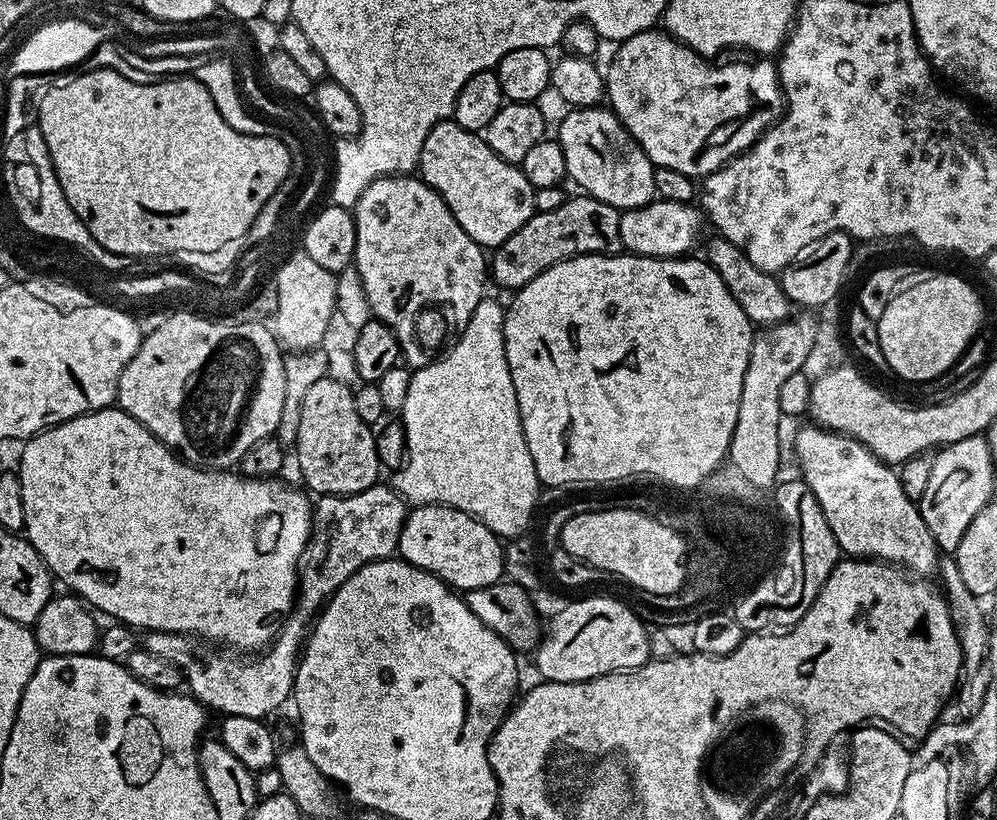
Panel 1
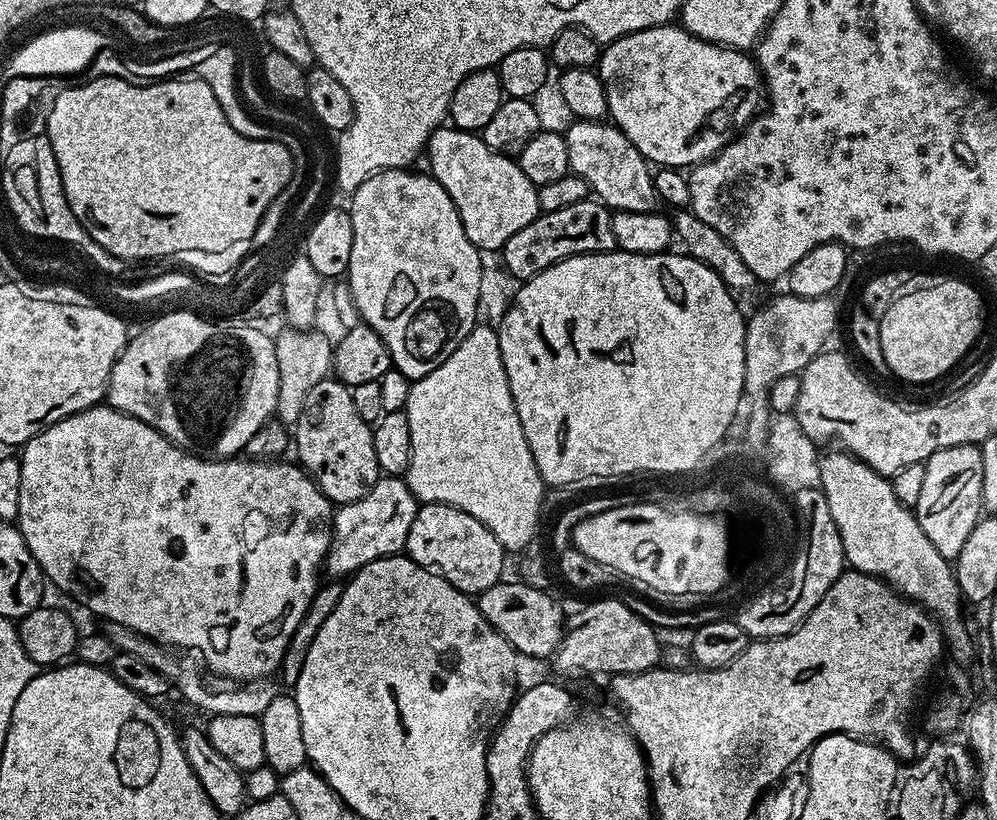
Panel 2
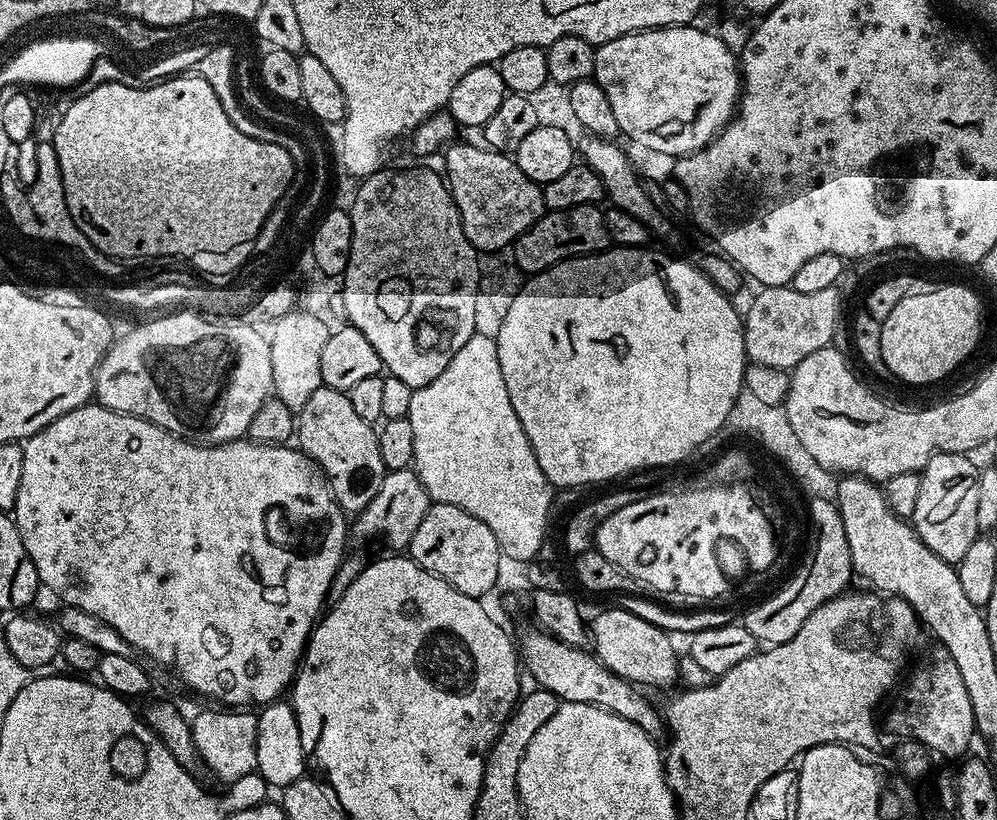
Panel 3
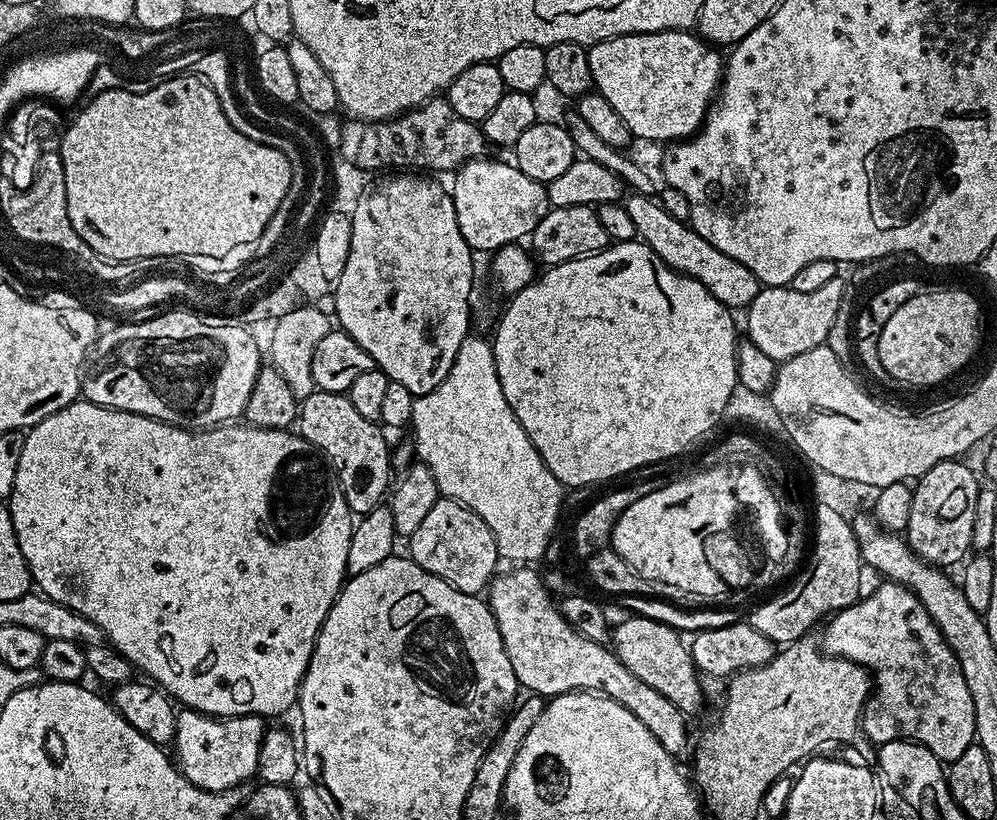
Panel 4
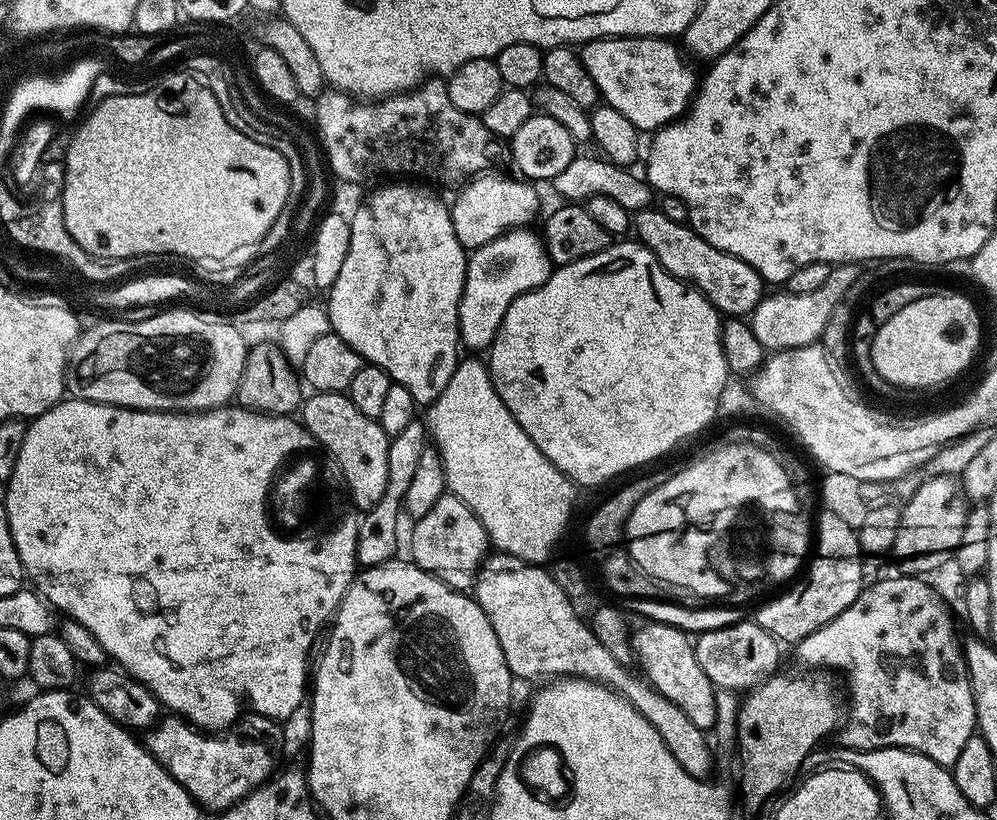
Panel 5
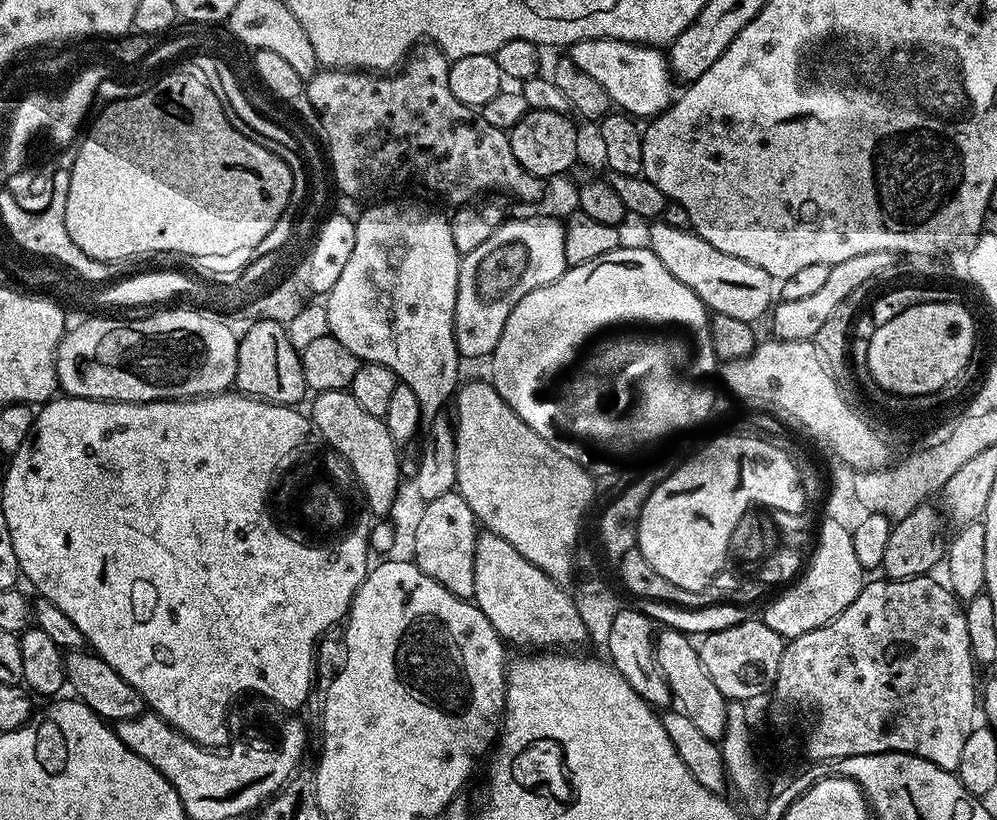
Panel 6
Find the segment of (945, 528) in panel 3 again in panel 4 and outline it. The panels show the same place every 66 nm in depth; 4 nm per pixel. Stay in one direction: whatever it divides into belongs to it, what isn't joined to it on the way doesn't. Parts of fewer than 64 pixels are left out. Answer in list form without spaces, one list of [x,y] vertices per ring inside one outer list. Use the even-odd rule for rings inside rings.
[[[959,459],[938,462],[938,466],[934,466],[924,476],[919,477],[918,483],[912,488],[910,520],[906,529],[906,541],[912,553],[941,570],[951,569],[951,564],[959,565],[972,548],[974,502],[978,498],[981,487],[981,481],[976,481],[975,474]]]

